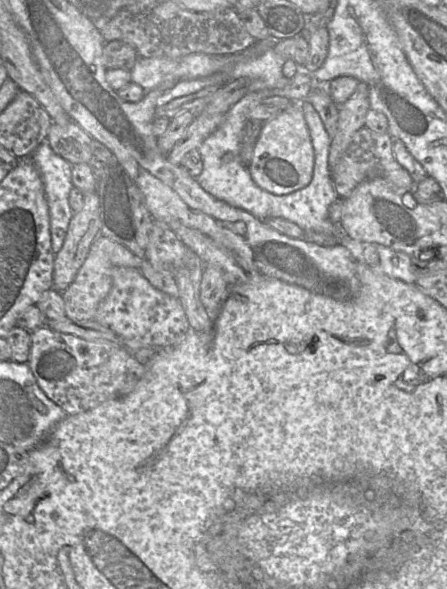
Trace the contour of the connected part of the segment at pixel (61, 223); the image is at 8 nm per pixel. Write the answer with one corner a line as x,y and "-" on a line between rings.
47,138
31,158
44,184
49,207
52,251
56,254
63,246
70,220
74,215
69,204
69,194
74,186
73,165
53,151

